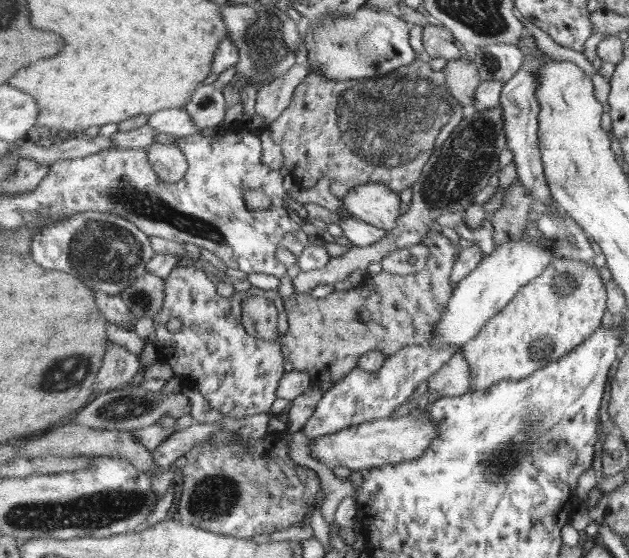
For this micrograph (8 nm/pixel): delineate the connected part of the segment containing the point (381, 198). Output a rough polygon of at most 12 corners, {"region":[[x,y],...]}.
{"region":[[383,184],[342,199],[351,217],[389,233],[402,214],[399,194]]}

